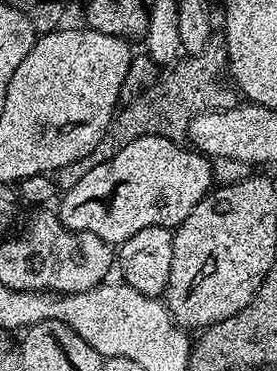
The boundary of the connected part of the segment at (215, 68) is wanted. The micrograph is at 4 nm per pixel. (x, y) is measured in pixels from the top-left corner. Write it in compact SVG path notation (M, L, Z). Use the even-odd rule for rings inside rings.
M220 41L209 42L203 48L203 52L178 57L177 61L168 67L169 70L158 77L151 88L147 88L134 102L126 102L114 113L113 121L105 129L104 136L95 144L87 156L72 162L67 168L68 181L70 183L83 180L95 164L103 164L131 144L131 140L139 140L139 136L163 136L181 140L188 135L191 120L197 114L203 114L206 110L221 108L226 105L225 90L219 86L219 70L224 69L227 55L224 45Z

